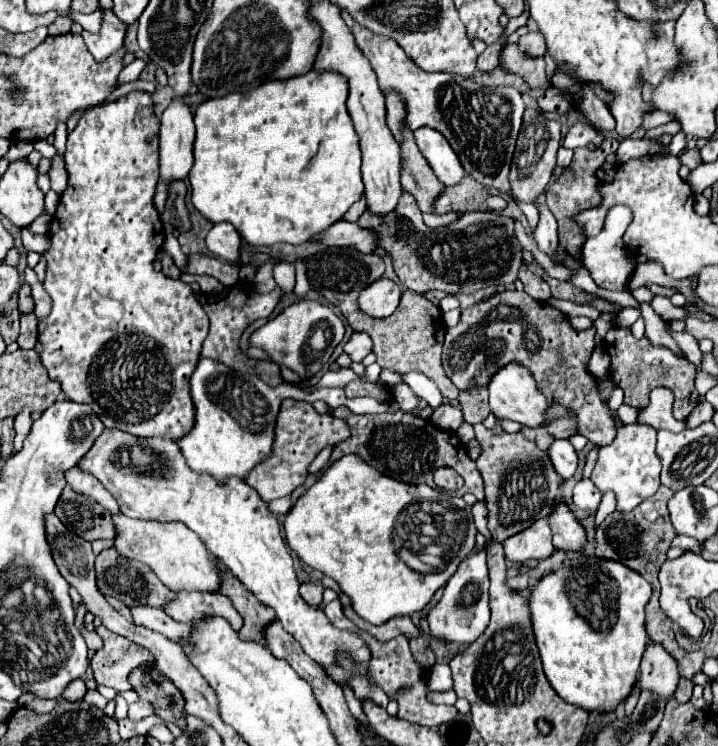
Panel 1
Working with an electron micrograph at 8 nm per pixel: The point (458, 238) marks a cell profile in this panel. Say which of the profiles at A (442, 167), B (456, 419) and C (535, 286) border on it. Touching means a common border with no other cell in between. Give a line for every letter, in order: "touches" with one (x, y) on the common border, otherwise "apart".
A: apart
B: apart
C: touches (518, 269)

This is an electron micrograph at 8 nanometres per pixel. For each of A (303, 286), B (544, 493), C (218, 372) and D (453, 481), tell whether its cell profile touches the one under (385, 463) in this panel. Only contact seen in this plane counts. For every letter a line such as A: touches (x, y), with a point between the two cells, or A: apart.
A: apart
B: touches (481, 477)
C: touches (363, 414)
D: touches (450, 468)

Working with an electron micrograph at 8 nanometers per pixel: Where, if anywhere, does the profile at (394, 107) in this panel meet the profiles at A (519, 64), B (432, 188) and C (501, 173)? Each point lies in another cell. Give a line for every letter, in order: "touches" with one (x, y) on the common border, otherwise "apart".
A: apart
B: touches (400, 131)
C: touches (402, 102)

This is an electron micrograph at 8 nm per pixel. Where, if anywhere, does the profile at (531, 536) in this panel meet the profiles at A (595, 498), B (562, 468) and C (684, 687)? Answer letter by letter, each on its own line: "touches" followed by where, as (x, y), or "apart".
A: apart
B: apart
C: apart

